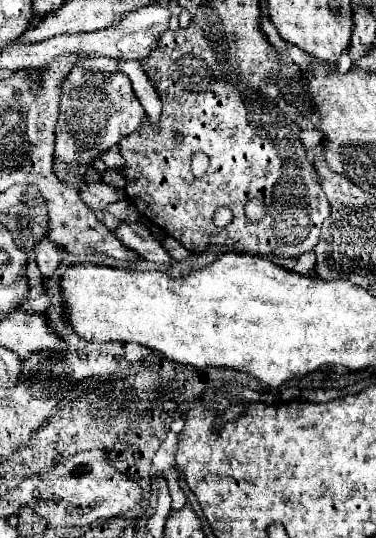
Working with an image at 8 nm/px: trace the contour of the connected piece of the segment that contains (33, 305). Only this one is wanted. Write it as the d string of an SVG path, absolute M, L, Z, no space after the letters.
M41 295L38 298L32 298L27 302L22 303L19 306L19 310L33 311L33 312L44 312L50 306L50 301L46 295Z

